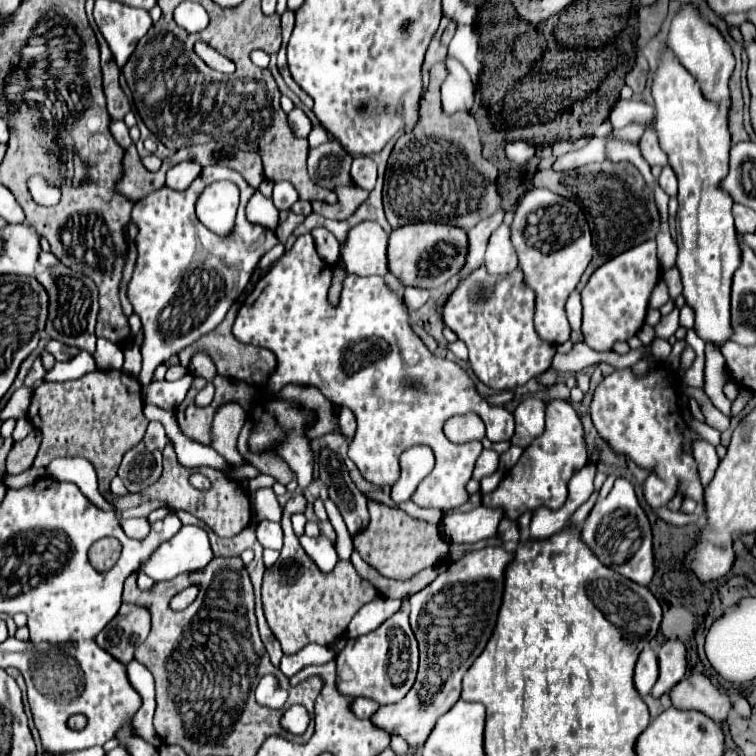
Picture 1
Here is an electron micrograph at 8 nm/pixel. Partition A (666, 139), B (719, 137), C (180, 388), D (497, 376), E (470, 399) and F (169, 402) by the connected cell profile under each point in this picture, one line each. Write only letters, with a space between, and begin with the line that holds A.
A B
C F
D
E

